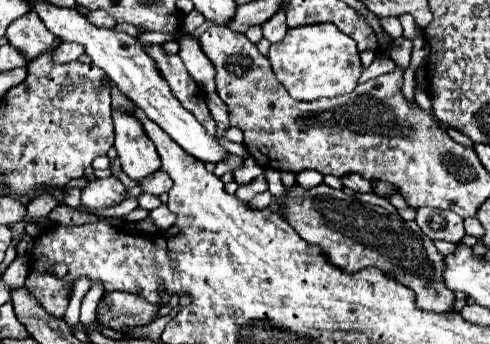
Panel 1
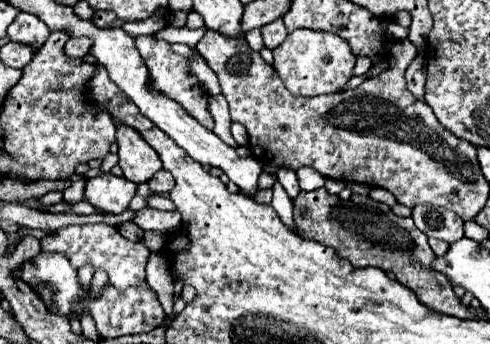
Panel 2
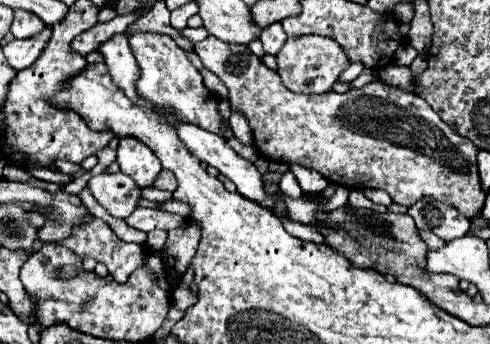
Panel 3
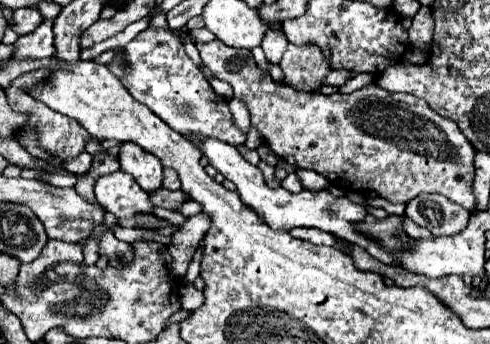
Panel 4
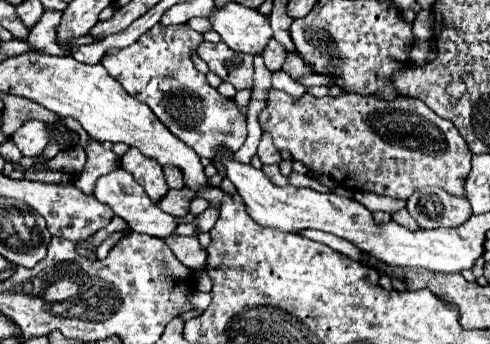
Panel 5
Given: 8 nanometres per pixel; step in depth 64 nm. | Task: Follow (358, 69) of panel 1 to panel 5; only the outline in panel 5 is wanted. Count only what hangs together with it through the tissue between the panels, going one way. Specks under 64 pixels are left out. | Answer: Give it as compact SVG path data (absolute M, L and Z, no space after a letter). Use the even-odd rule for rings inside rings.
M292 52L292 56L286 56L286 62L284 62L284 72L288 72L294 80L300 80L308 74L314 74L312 72L312 66L298 54L298 52Z

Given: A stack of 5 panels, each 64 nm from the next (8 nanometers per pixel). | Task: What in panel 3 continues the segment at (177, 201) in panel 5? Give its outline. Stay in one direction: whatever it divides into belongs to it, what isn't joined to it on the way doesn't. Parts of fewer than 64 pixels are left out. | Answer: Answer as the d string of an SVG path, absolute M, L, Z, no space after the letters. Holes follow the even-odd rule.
M142 188L142 196L152 202L158 203L160 200L172 198L172 192L166 190L156 190L156 188Z

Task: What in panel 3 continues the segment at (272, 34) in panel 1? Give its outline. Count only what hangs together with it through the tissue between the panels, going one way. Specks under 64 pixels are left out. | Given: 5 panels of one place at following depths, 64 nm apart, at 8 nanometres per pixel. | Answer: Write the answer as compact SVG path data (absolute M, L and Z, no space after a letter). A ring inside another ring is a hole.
M276 22L276 24L270 24L268 28L264 28L264 30L260 32L260 40L262 40L262 44L264 44L264 52L276 56L278 50L282 48L282 44L286 42L286 32L284 32L282 24Z

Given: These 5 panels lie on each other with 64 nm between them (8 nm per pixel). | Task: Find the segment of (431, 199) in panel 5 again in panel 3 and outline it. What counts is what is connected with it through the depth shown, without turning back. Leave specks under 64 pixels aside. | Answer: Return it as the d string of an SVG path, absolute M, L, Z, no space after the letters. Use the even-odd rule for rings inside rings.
M422 198L414 206L410 206L408 214L414 218L420 230L430 230L446 242L464 236L470 228L470 220L462 216L456 208L450 208L442 202L434 202L428 198Z

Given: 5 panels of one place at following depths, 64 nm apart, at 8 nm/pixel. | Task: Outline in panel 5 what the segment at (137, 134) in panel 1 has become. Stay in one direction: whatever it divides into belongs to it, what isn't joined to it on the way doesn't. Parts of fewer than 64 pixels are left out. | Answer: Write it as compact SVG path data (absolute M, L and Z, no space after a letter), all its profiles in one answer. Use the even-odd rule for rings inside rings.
M130 148L120 158L120 166L136 178L136 182L146 190L146 194L150 196L152 202L158 202L168 192L162 166L154 158L148 158L148 156L144 158L144 154L140 150Z

